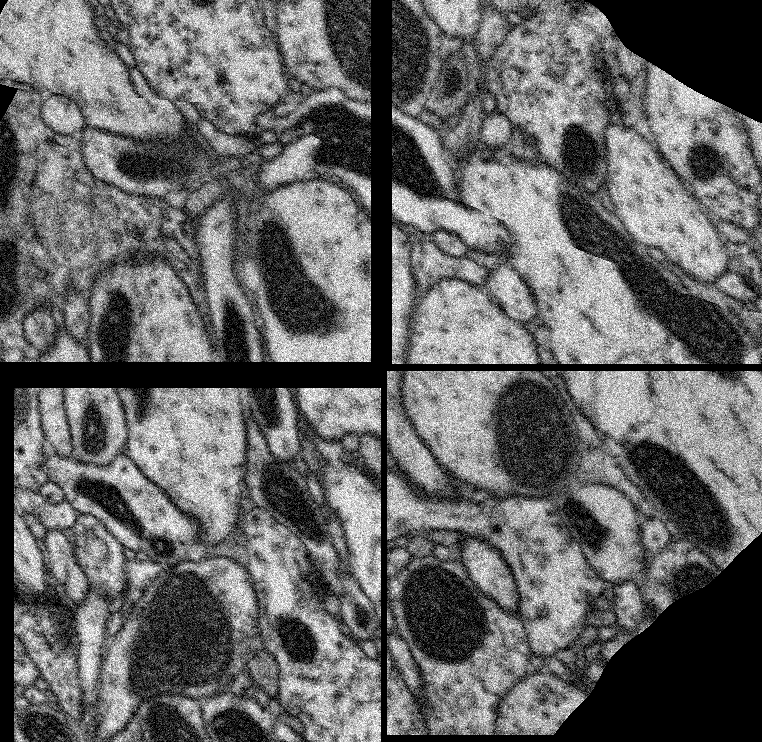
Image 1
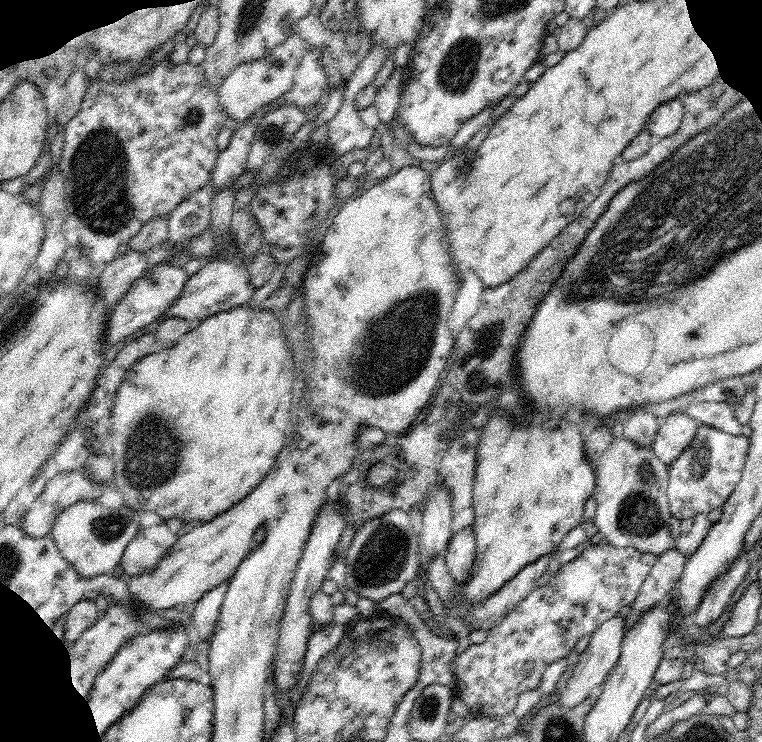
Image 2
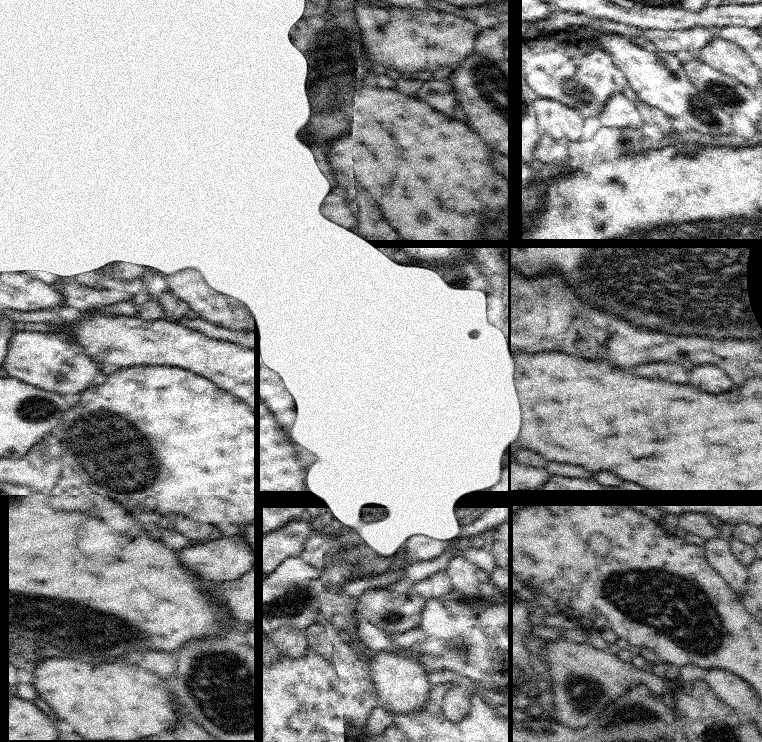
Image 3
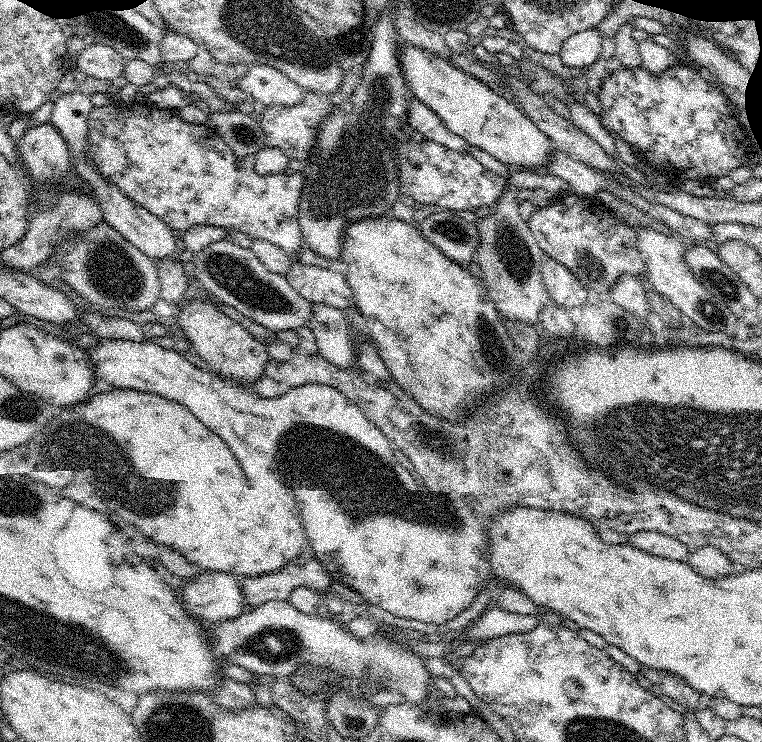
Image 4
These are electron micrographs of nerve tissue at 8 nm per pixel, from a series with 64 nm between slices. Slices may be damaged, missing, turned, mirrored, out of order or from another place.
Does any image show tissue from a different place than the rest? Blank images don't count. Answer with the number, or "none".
none

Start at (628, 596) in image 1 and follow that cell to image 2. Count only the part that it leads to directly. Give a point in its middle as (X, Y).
(85, 615)

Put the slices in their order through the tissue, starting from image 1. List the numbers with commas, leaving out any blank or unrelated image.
1, 4, 3, 2

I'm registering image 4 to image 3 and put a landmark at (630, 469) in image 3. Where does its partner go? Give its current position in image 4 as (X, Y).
(616, 637)

